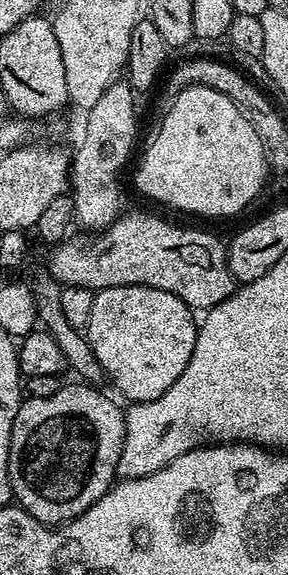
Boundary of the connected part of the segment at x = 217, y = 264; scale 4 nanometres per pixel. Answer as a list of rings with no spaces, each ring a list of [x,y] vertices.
[[[126,212],[118,217],[108,229],[101,231],[95,237],[98,238],[95,242],[89,242],[86,238],[73,238],[71,237],[65,242],[59,242],[51,249],[54,251],[50,254],[50,266],[48,266],[48,273],[66,288],[81,288],[86,292],[97,292],[108,288],[116,288],[117,286],[151,286],[152,288],[160,288],[164,292],[172,292],[172,296],[180,296],[180,300],[184,300],[184,304],[195,312],[211,310],[216,304],[223,302],[229,294],[233,294],[236,289],[234,277],[226,263],[224,242],[221,242],[216,235],[209,234],[206,230],[189,230],[186,226],[177,226],[174,222],[165,222],[164,219],[157,218],[154,214],[129,214],[129,212]]]

